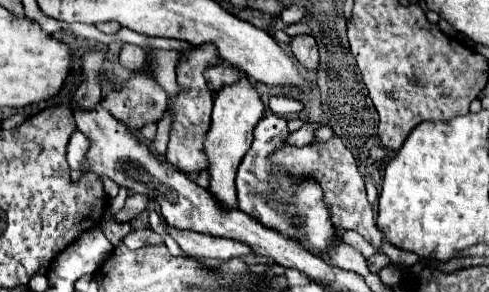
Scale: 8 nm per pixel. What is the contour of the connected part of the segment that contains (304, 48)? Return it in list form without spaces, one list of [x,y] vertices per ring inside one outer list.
[[[297,35],[291,41],[291,49],[295,59],[309,71],[317,71],[319,67],[319,53],[317,53],[317,43],[311,35]]]

